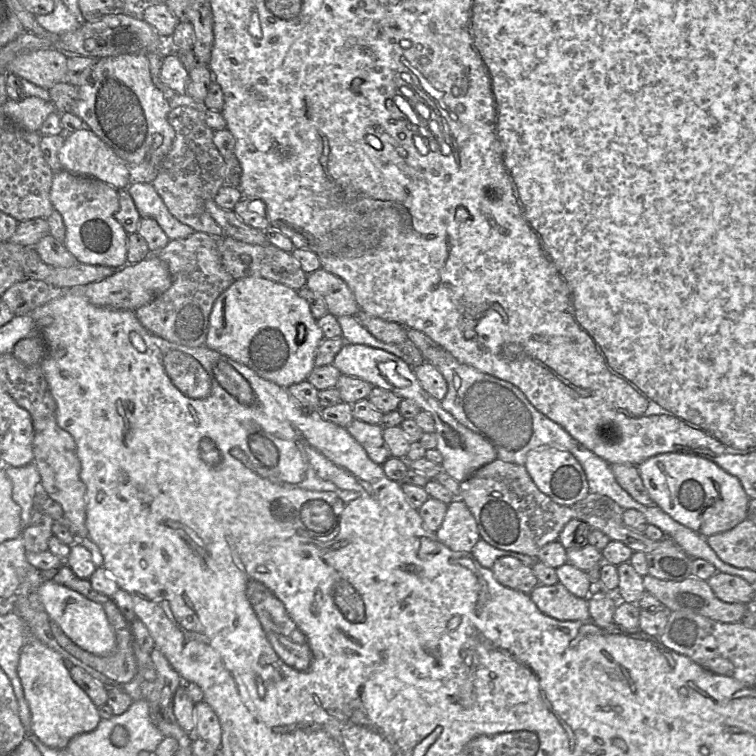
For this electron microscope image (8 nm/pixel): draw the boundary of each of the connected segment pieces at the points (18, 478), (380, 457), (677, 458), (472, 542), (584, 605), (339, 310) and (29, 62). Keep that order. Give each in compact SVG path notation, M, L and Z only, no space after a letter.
M33 462L19 467L4 465L4 470L12 483L12 498L21 507L23 530L31 525L34 497L40 487L41 476Z
M353 419L346 429L375 463L383 465L391 457L383 437L383 427L381 424L369 424Z
M667 452L636 465L654 504L676 522L703 537L732 529L747 518L750 498L740 481L702 456Z
M455 498L435 532L439 541L454 552L470 553L480 539L472 513L461 498Z
M561 583L552 586L538 584L529 595L543 614L556 620L590 619L587 599L574 596Z
M320 267L307 276L306 286L323 297L328 313L356 316L359 307L354 294L340 277Z
M38 49L17 56L6 67L14 73L45 89L66 82L68 56L57 49Z

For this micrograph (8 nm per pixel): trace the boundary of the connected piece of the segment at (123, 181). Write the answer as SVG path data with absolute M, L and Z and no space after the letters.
M84 126L72 133L64 133L65 141L58 152L63 169L83 176L102 180L117 190L130 186L128 164L113 149L98 137L89 127Z

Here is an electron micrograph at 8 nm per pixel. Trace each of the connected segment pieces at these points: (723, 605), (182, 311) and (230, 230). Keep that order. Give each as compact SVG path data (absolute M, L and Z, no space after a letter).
M645 575L643 577L643 586L645 591L653 594L668 611L691 611L720 622L740 622L749 607L749 605L744 603L728 603L720 600L706 580L694 576L682 581L670 581Z
M195 231L186 238L170 240L164 248L153 253L168 265L171 286L150 303L135 310L137 319L149 332L183 346L199 347L205 345L213 304L218 296L235 281L222 263L217 237L221 236Z
M214 200L206 201L205 209L223 229L226 236L248 244L262 246L270 244L262 230L245 224L233 210L223 209Z

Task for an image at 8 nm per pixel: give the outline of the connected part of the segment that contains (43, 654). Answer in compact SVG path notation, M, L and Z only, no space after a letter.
M29 630L20 651L17 672L31 712L30 732L44 745L52 749L63 749L75 736L97 728L101 720L98 707L72 679L64 658Z

